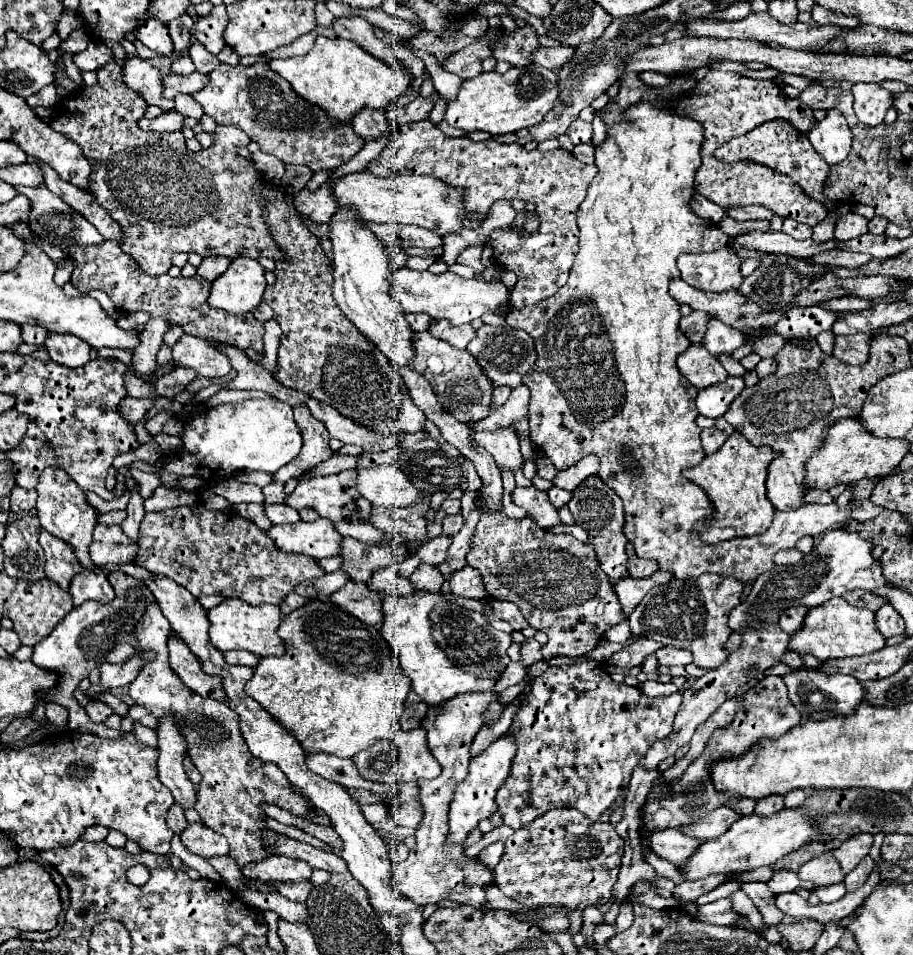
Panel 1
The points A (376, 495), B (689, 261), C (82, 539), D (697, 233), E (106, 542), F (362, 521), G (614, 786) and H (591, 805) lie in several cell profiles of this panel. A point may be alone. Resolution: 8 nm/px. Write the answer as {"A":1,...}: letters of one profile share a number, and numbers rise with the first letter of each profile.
{"A":1,"B":2,"C":3,"D":4,"E":5,"F":6,"G":7,"H":7}

